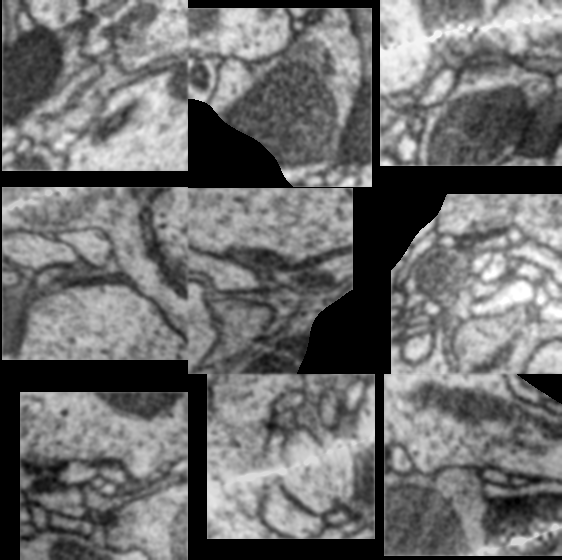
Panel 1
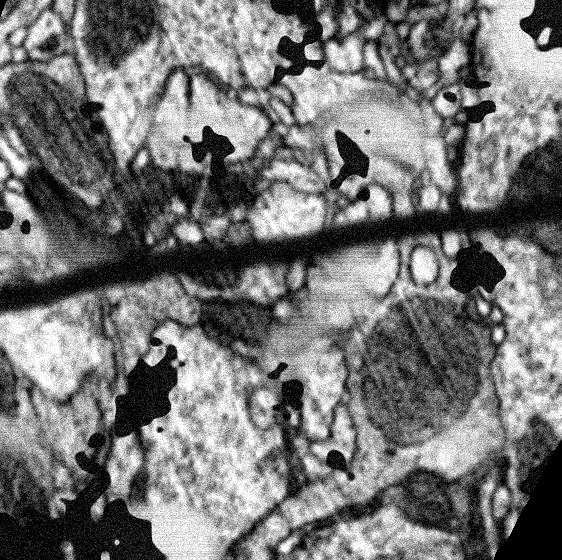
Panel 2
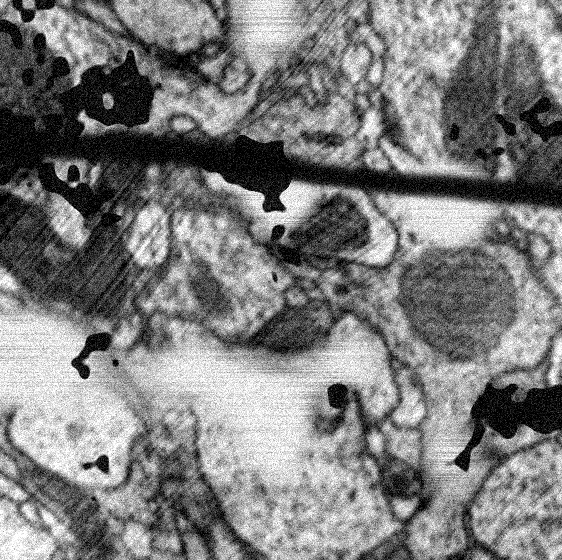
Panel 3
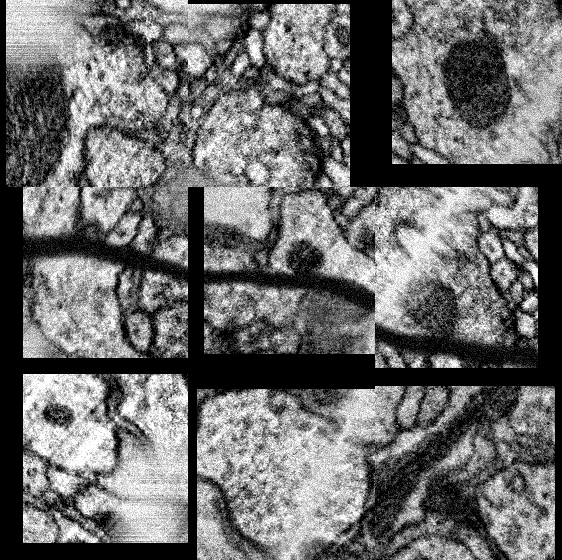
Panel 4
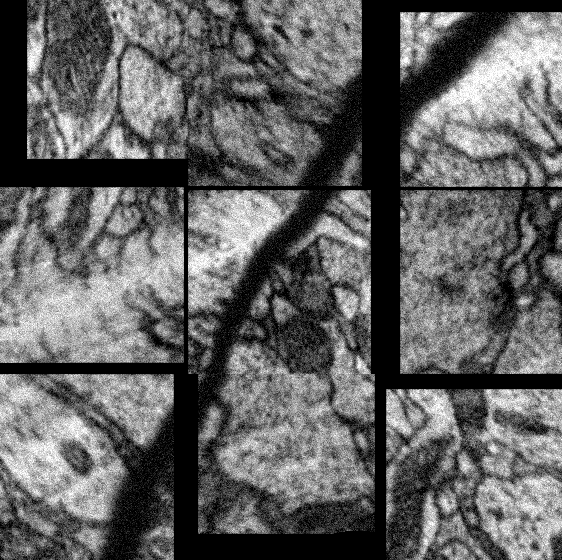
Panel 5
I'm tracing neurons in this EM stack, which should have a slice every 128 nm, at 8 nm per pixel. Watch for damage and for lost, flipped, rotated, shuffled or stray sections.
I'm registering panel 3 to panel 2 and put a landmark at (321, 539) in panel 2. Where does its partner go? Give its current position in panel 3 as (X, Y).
(428, 498)

